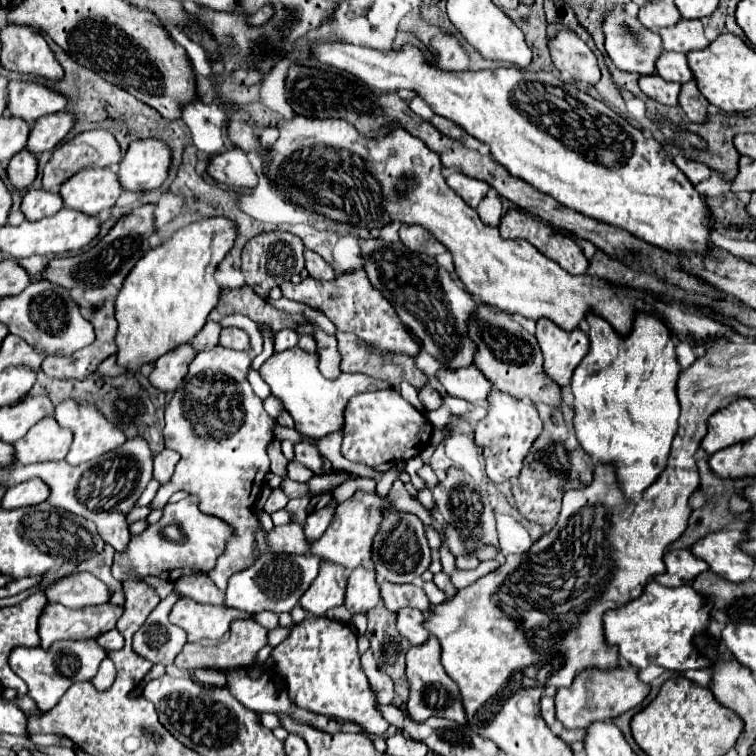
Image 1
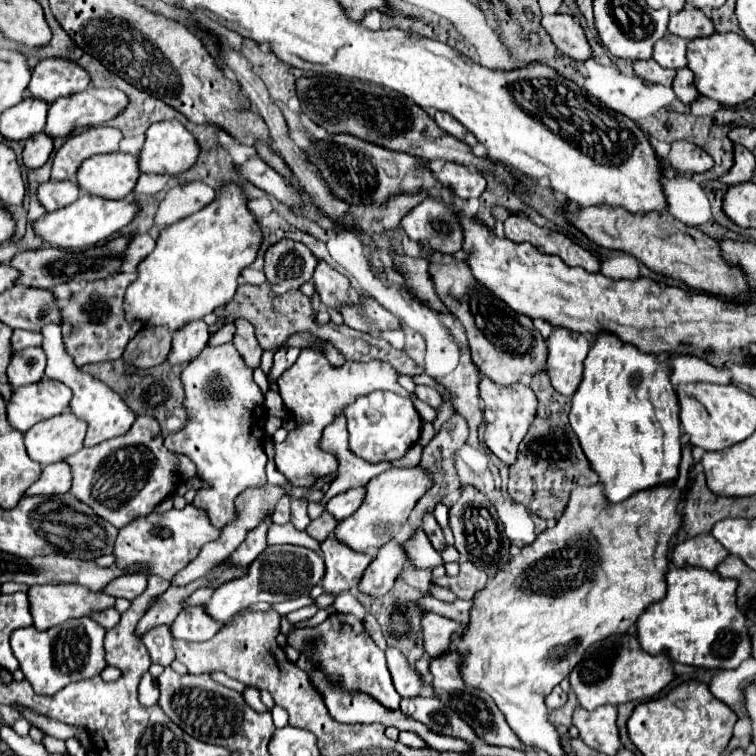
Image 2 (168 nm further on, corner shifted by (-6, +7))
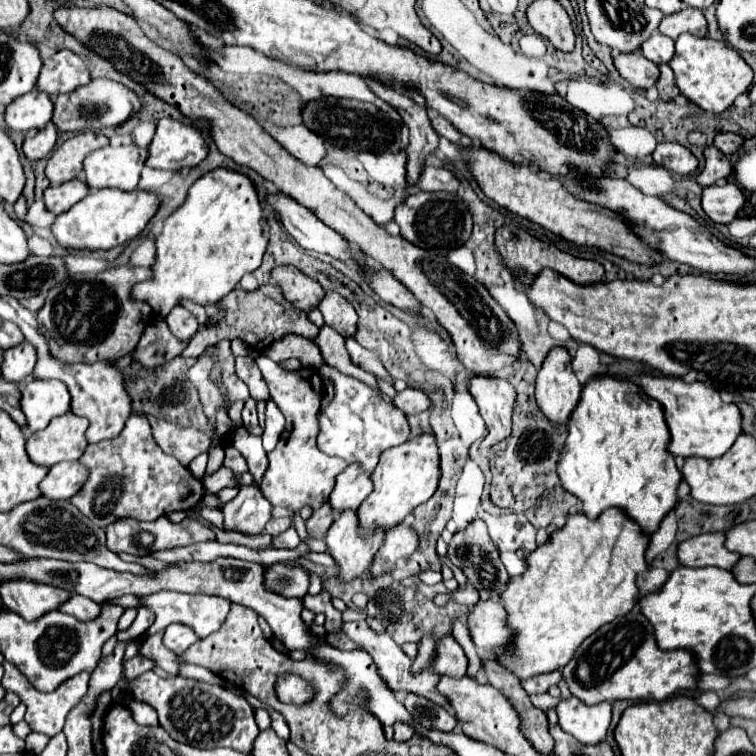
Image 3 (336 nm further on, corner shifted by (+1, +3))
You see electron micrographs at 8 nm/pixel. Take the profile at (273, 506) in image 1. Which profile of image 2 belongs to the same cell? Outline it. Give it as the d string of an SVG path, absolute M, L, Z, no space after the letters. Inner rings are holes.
M285 496L283 500L279 500L275 514L273 514L273 522L275 524L287 524L291 522L291 500Z

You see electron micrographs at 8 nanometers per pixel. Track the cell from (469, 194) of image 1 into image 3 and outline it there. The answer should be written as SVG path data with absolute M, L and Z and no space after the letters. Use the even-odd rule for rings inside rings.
M426 164L424 172L420 176L420 184L418 188L424 192L450 192L450 194L458 194L460 188L460 178L450 172L444 166L434 166L434 164Z

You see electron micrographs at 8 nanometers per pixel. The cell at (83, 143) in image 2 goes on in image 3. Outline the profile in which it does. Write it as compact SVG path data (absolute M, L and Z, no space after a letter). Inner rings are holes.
M92 130L68 138L62 146L58 146L52 152L46 164L46 176L50 184L62 184L78 178L82 172L82 160L94 150L104 148L108 144L110 140L102 132L92 132Z

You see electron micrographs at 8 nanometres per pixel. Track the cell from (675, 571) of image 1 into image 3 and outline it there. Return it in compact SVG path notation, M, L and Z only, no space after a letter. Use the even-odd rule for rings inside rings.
M700 534L680 542L678 560L682 566L716 566L730 570L736 564L736 554L724 548L724 534Z

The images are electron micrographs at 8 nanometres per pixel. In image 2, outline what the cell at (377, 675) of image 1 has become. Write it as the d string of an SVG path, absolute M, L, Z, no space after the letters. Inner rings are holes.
M387 648L385 656L387 656L387 666L393 678L393 686L399 692L399 696L401 698L419 696L423 690L423 678L415 670L415 666L411 666L397 648Z

